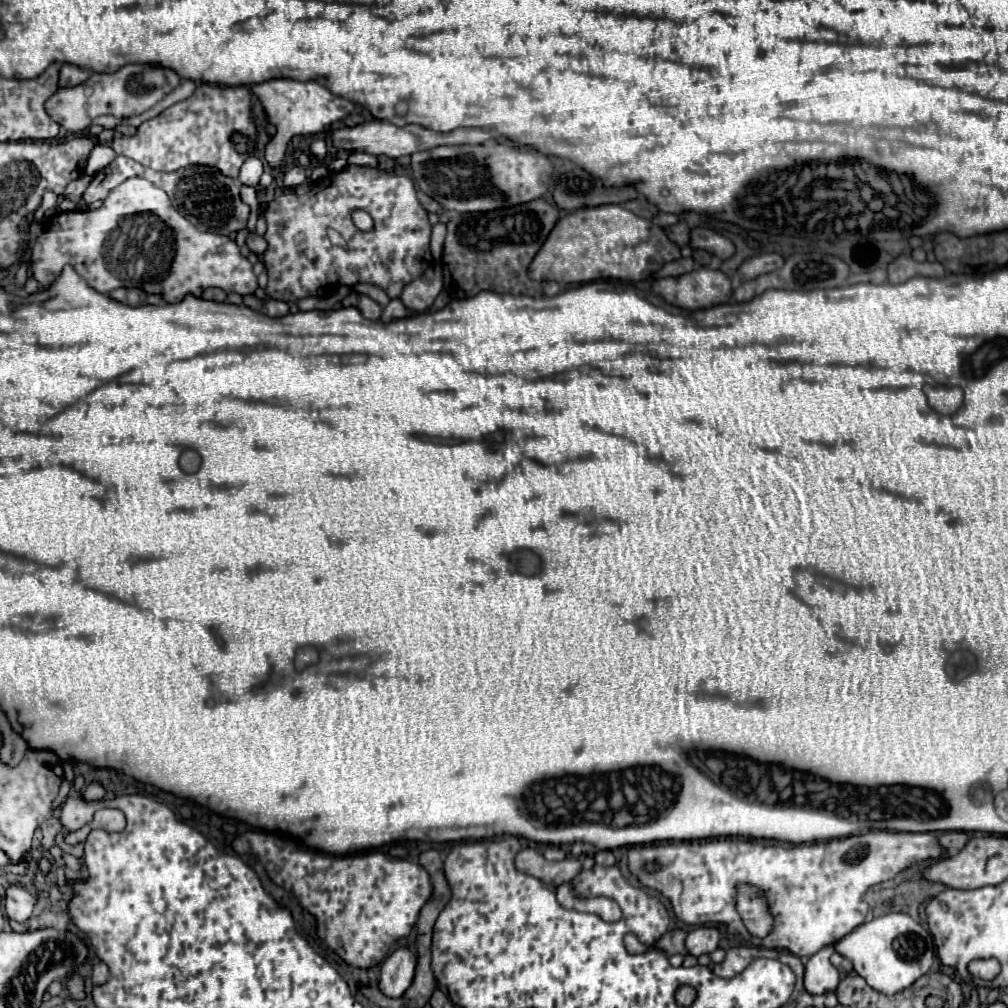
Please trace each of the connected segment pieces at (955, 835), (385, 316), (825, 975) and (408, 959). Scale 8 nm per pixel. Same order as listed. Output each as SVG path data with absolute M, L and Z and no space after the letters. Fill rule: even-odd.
M948 831L948 833L938 835L938 843L946 851L952 851L952 855L956 855L966 845L966 839L968 839L968 835L962 833L962 831Z
M392 299L388 305L386 305L386 309L382 311L382 323L390 323L392 319L402 319L402 317L406 317L406 307L402 305L402 301L400 299Z
M822 947L816 955L812 955L806 963L804 973L804 987L812 995L822 995L828 991L834 991L840 983L840 975L836 967L830 963L830 955L834 953L834 947Z
M398 947L384 963L380 973L380 991L386 997L402 997L402 993L412 985L416 973L416 955L408 947Z

